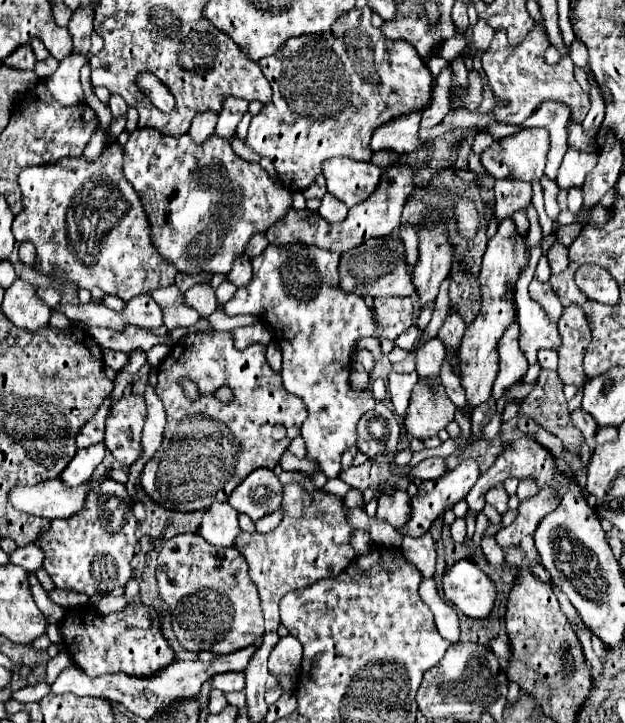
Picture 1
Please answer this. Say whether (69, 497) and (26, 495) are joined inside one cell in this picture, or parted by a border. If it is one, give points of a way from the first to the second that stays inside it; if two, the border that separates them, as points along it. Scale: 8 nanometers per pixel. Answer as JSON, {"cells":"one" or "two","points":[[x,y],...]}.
{"cells":"one","points":[[47,501]]}

